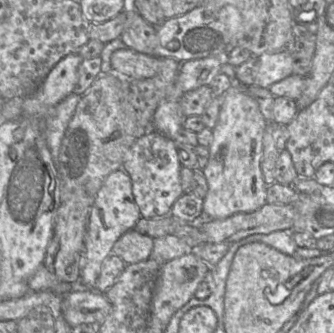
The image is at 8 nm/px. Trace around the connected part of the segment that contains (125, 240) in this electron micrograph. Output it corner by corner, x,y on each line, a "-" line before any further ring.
134,229
125,232
113,245
112,253
119,256
125,264
134,264
149,259
154,238

